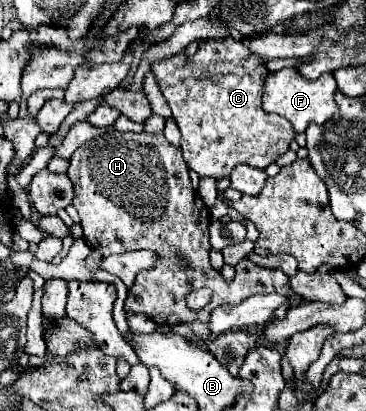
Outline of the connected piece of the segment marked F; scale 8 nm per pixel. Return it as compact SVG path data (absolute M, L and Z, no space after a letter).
M282 68L278 72L268 74L264 84L264 94L262 94L262 108L266 112L276 112L284 116L296 132L304 132L312 122L324 124L336 112L334 90L336 90L336 82L332 74L322 74L316 80L306 80L296 70Z

